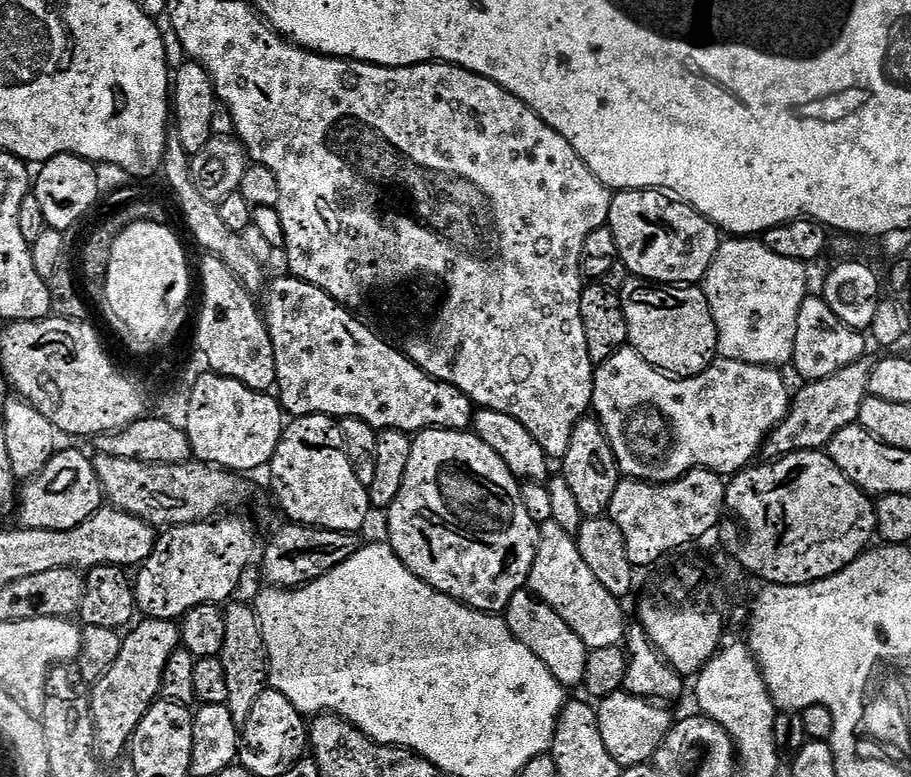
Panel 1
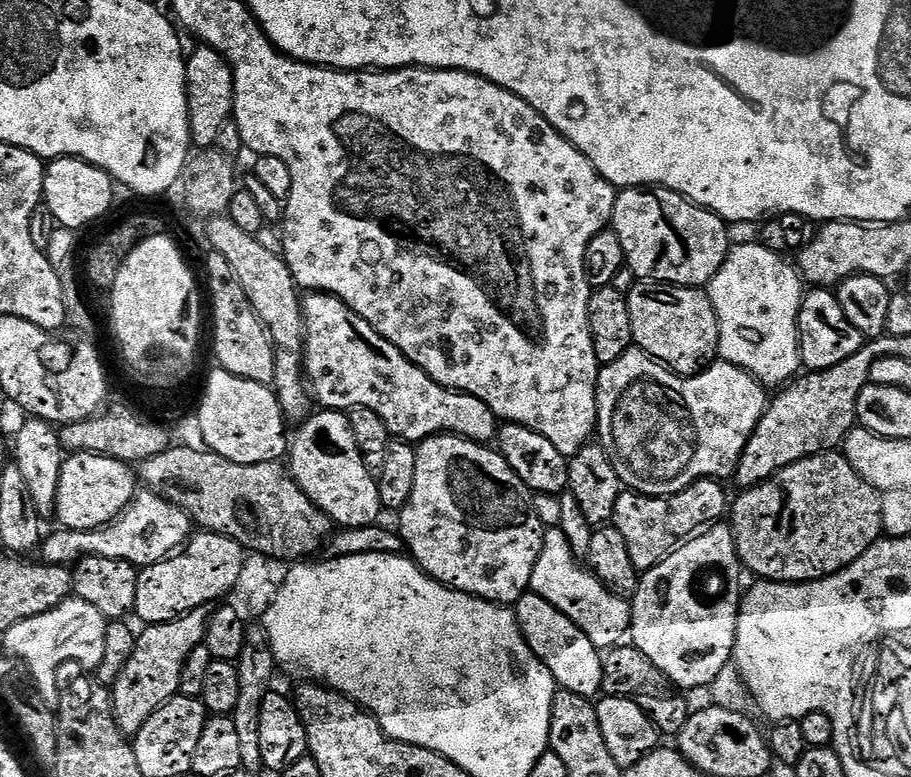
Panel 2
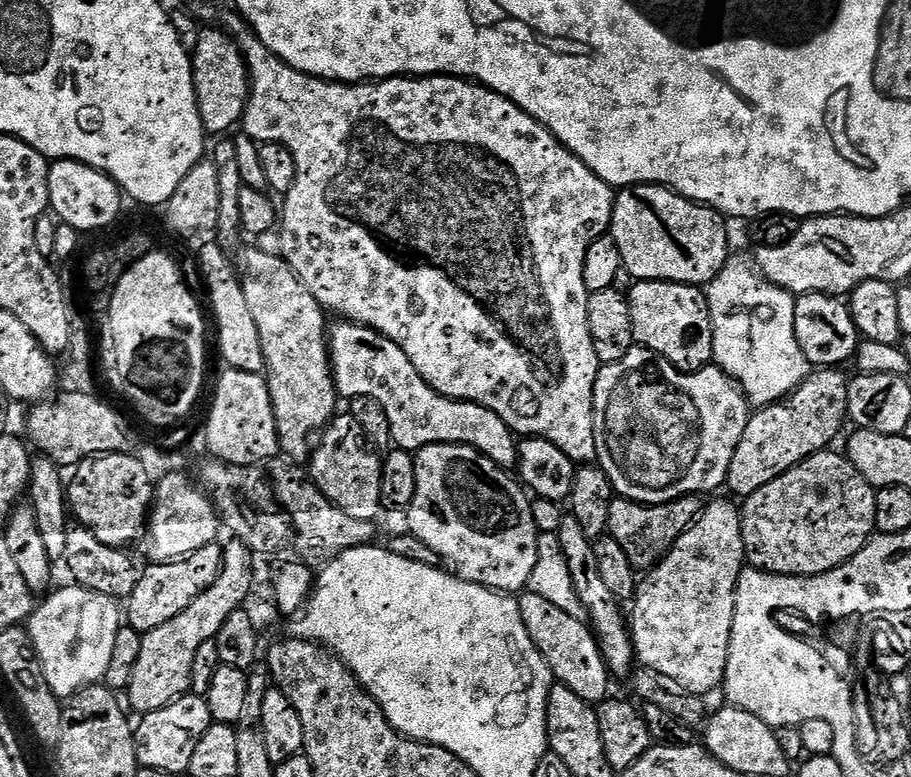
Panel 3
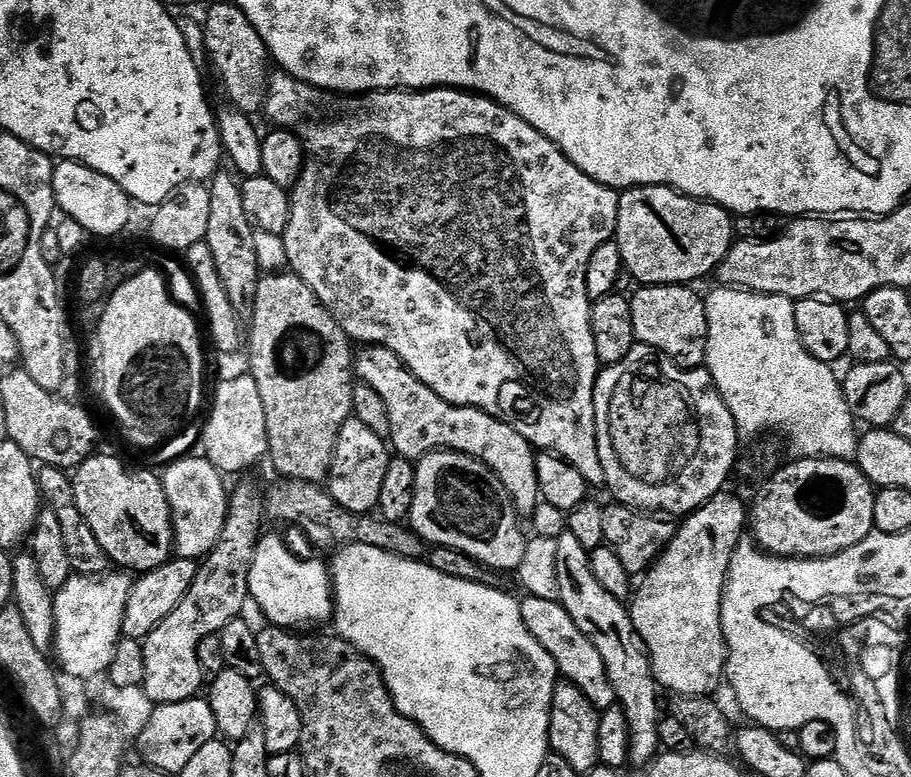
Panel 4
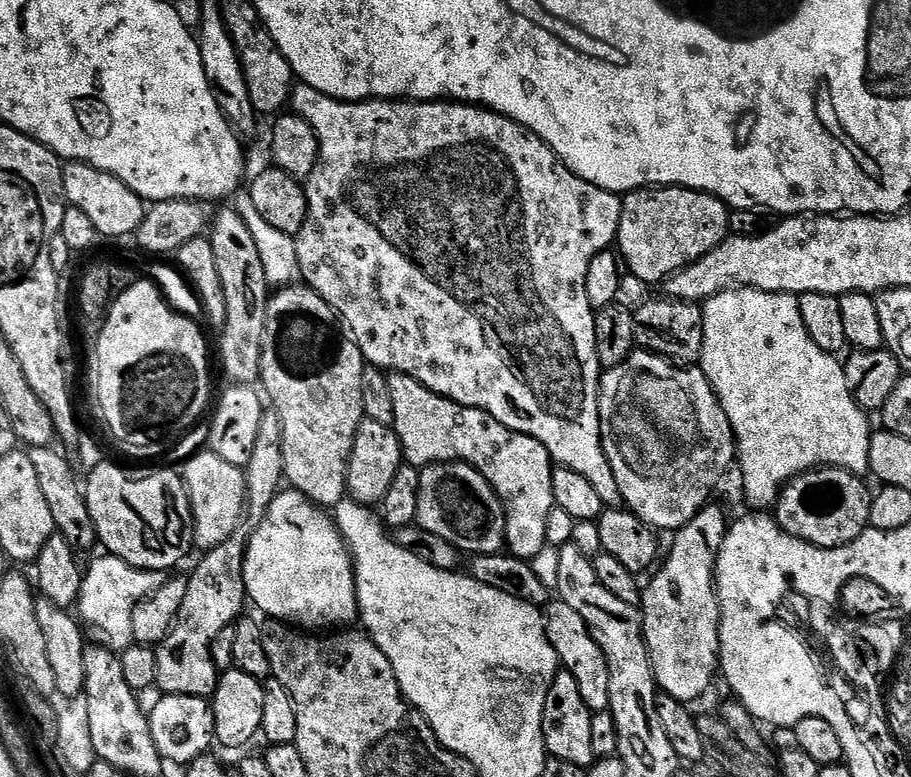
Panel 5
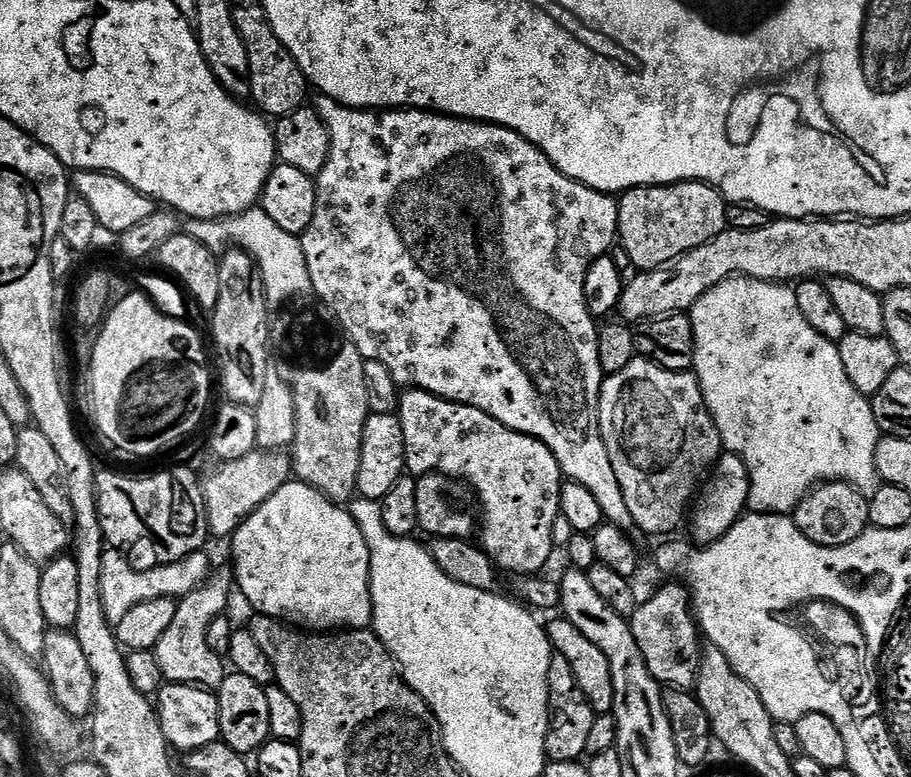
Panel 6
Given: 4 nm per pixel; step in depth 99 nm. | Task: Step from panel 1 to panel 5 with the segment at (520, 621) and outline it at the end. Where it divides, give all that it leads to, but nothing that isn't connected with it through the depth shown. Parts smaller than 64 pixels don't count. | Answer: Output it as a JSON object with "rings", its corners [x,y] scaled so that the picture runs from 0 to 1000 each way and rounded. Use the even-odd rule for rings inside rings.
{"rings":[[[610,770],[600,779],[597,810],[602,813],[602,824],[608,831],[611,851],[622,869],[632,874],[639,898],[647,911],[651,918],[664,915],[670,907],[670,862],[656,826],[652,826],[652,821],[645,815],[643,801],[639,801],[636,790],[626,785],[619,772]]]}

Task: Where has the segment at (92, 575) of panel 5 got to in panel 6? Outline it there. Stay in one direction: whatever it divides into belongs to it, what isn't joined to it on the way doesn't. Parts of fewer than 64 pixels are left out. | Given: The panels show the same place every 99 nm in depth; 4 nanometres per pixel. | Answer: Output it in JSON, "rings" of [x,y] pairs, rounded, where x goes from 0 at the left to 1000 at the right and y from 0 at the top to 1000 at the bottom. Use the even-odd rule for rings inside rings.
{"rings":[[[132,708],[115,709],[112,718],[110,739],[110,764],[114,784],[120,799],[126,801],[138,790],[138,785],[147,785],[156,775],[165,775],[169,770],[187,767],[201,770],[215,761],[221,752],[229,745],[227,709],[221,708],[209,713],[204,718],[193,721],[189,726],[171,726],[170,728],[158,728],[162,731],[148,731],[139,721],[137,712]]]}

